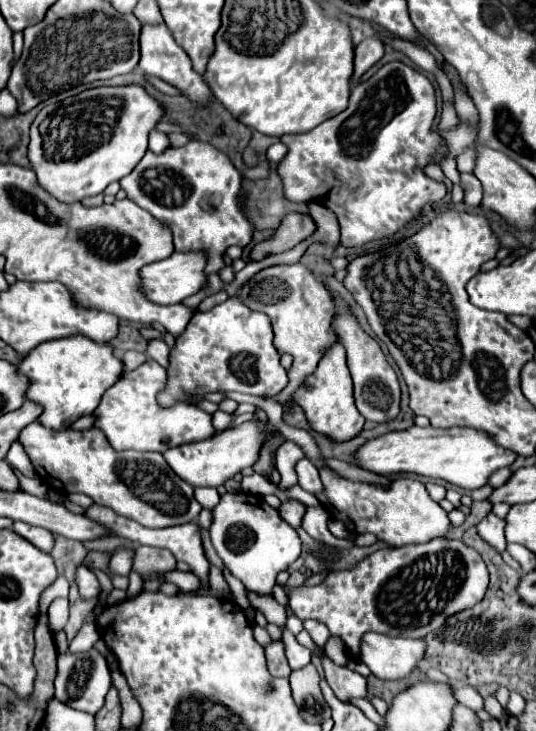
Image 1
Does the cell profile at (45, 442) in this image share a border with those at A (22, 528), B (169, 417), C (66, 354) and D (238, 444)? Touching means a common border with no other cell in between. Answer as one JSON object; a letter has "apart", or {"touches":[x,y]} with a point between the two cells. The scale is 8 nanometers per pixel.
{"A":"apart","B":{"touches":[124,449]},"C":{"touches":[50,428]},"D":{"touches":[176,472]}}

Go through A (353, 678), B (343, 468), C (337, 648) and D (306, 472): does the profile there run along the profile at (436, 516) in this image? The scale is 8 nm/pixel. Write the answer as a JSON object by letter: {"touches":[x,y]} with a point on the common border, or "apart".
{"A":"apart","B":{"touches":[359,481]},"C":"apart","D":{"touches":[322,483]}}

